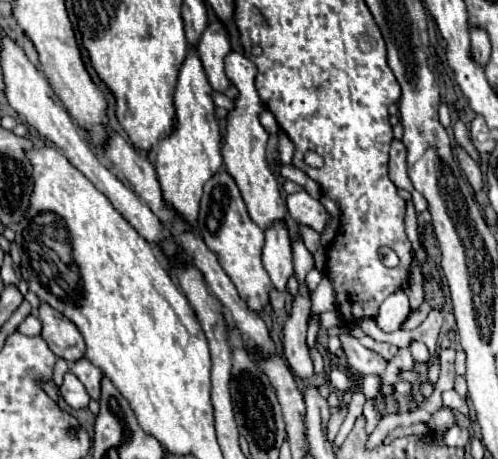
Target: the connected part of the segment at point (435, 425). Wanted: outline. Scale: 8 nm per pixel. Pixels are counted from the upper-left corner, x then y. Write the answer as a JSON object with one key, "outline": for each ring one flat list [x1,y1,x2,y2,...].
{"outline":[[441,408,438,410,428,422,431,431,435,434,444,432,456,424,456,418,453,411,449,408]]}

